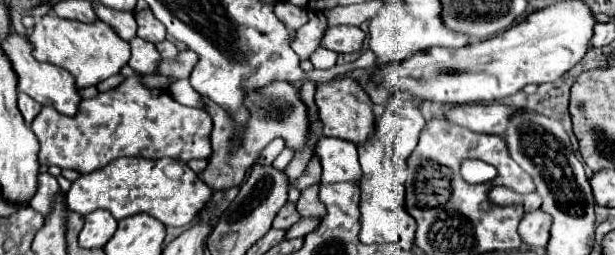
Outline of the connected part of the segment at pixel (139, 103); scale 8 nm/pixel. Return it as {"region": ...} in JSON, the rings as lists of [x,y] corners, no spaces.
{"region":[[[128,77],[116,89],[98,93],[80,103],[76,117],[64,117],[52,107],[42,107],[30,129],[40,143],[40,165],[56,165],[92,173],[106,167],[118,157],[172,157],[180,161],[208,159],[212,153],[210,131],[212,119],[202,109],[192,109],[176,103],[162,89],[148,89],[138,77]]]}

